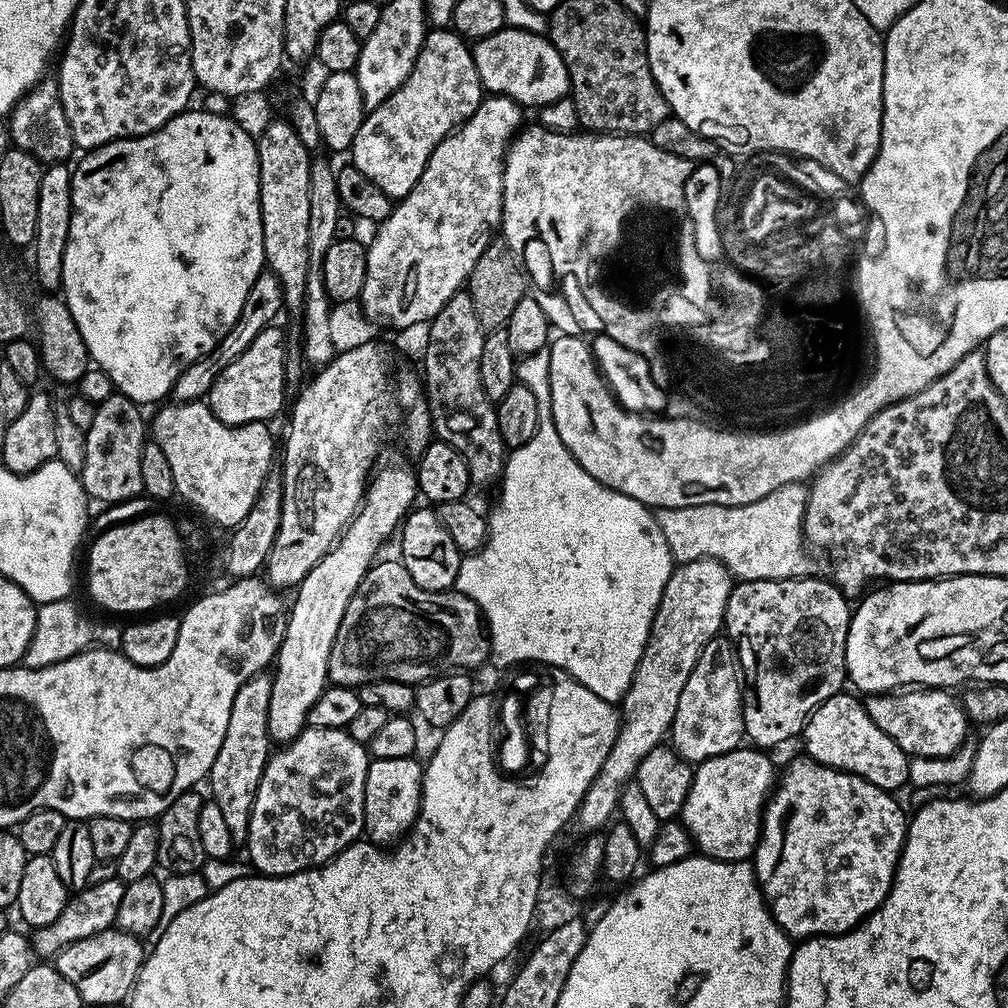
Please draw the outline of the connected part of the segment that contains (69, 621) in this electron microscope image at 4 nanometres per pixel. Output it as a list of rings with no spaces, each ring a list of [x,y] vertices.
[[[71,599],[55,600],[37,607],[34,634],[30,638],[28,649],[24,651],[23,667],[54,666],[54,662],[62,662],[66,658],[77,656],[79,652],[85,652],[93,646],[119,649],[121,634],[119,627],[115,628],[112,624],[103,624],[100,620],[91,620],[90,617],[83,616],[72,603]]]

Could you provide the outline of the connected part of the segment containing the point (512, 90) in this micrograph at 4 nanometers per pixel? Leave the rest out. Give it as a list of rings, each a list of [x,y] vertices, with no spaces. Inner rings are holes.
[[[505,26],[502,31],[475,41],[472,57],[485,91],[510,97],[521,107],[541,108],[565,99],[571,93],[566,64],[551,40],[541,33]]]

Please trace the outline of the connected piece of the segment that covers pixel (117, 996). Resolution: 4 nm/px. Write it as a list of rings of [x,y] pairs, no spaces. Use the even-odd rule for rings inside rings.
[[[115,927],[94,934],[90,938],[82,938],[66,946],[54,957],[54,966],[78,990],[81,1001],[88,1004],[120,1004],[132,995],[132,987],[136,984],[136,975],[144,964],[146,948],[141,941],[128,932]]]

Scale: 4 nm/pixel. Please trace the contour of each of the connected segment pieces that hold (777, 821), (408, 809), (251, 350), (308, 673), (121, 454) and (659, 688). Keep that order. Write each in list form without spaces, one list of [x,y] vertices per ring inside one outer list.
[[[800,754],[797,760],[792,760],[779,773],[774,784],[774,791],[769,795],[764,805],[764,815],[760,826],[760,841],[756,843],[754,867],[756,883],[760,885],[760,893],[764,902],[776,919],[776,924],[789,938],[811,938],[814,936],[835,936],[852,931],[861,920],[866,920],[874,909],[883,904],[892,888],[892,879],[896,873],[896,864],[900,860],[900,851],[904,848],[906,831],[906,812],[900,809],[897,797],[890,792],[883,792],[878,786],[866,782],[860,776],[850,772],[842,772],[838,768],[827,768],[807,755]]]
[[[415,755],[406,758],[373,759],[368,765],[365,782],[365,806],[363,835],[373,844],[392,846],[404,839],[416,822],[420,812],[420,781],[422,779],[421,761],[416,761]]]
[[[276,326],[264,328],[257,337],[238,354],[236,360],[232,360],[218,374],[214,386],[207,394],[206,403],[208,409],[223,424],[259,424],[261,422],[271,421],[271,416],[276,416],[280,411],[285,411],[286,400],[284,404],[284,392],[286,385],[284,382],[284,356],[285,356],[286,337],[276,329]]]
[[[388,464],[385,468],[379,468],[371,473],[359,512],[352,517],[336,545],[315,564],[295,589],[296,601],[292,604],[292,613],[289,616],[287,613],[284,637],[274,661],[276,672],[272,676],[268,711],[268,735],[273,741],[292,741],[305,729],[310,706],[318,702],[330,684],[330,650],[334,646],[342,614],[346,614],[346,606],[358,582],[362,582],[377,559],[376,551],[383,546],[384,539],[401,527],[404,517],[417,503],[416,474],[411,467]]]
[[[113,394],[101,404],[96,405],[94,423],[85,432],[86,462],[78,473],[80,484],[93,501],[101,500],[104,504],[120,504],[123,500],[132,500],[143,493],[142,486],[142,446],[146,442],[146,420],[140,417],[141,409],[131,400],[119,394]]]
[[[701,556],[694,562],[673,567],[660,599],[660,608],[654,614],[638,670],[628,689],[622,693],[624,708],[622,704],[620,733],[616,744],[610,754],[606,754],[599,776],[594,778],[576,809],[574,824],[581,828],[581,833],[595,833],[617,815],[620,791],[635,777],[642,758],[650,754],[650,750],[661,747],[663,740],[660,739],[669,735],[674,710],[678,710],[678,698],[682,695],[682,686],[686,686],[690,670],[694,670],[694,662],[698,662],[698,654],[702,654],[706,642],[721,635],[726,602],[733,587],[734,577],[727,566],[709,556]]]

